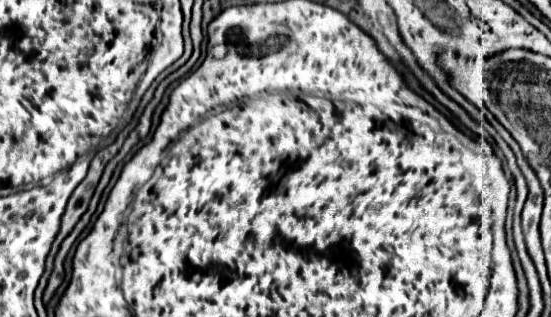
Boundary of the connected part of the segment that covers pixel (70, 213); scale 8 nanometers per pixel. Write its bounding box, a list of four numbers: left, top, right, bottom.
[58,132,126,238]

